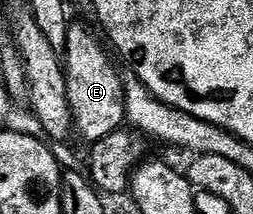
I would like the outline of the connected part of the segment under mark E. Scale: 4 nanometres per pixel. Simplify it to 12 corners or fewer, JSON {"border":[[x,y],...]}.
{"border":[[71,22],[64,52],[74,131],[123,130],[126,87],[111,52]]}

